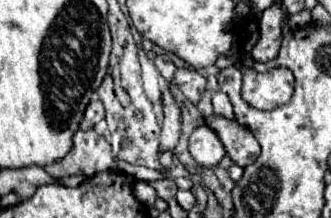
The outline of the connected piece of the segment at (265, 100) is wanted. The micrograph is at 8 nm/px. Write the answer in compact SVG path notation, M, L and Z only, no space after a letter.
M239 63L237 67L241 67L241 71L245 71L241 95L243 95L243 99L245 99L249 105L253 105L253 107L257 107L257 109L273 109L273 107L285 105L285 103L291 99L295 80L289 69L281 67L271 69L271 71L267 71L267 73L257 73L255 69L243 67L241 63Z

